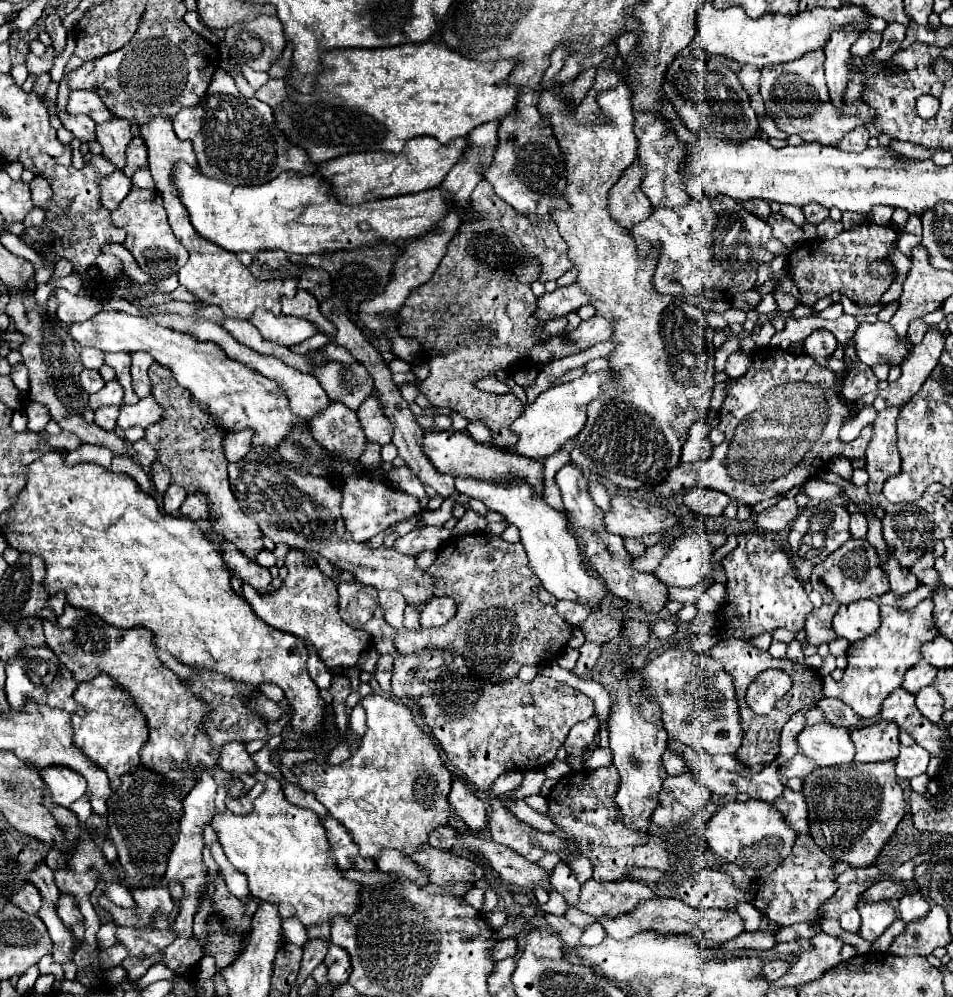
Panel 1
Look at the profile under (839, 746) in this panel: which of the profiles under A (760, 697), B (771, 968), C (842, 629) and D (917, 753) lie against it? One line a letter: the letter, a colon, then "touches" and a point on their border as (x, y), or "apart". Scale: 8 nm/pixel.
A: apart
B: apart
C: apart
D: apart

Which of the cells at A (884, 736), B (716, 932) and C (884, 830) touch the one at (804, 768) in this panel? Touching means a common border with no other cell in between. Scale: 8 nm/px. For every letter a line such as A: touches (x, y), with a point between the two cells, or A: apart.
A: apart
B: apart
C: touches (810, 772)

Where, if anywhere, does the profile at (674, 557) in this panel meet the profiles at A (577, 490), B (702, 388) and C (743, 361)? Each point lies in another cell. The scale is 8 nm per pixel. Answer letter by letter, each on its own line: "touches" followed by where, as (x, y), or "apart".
A: touches (659, 581)
B: apart
C: apart

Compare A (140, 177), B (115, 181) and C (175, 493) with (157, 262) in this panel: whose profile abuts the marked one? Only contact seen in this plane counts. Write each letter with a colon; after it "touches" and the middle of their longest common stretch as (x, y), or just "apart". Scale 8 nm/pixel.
A: touches (143, 188)
B: touches (123, 199)
C: apart

